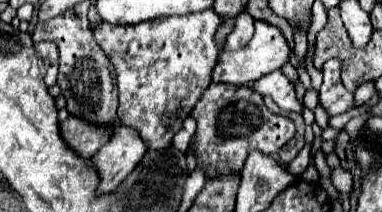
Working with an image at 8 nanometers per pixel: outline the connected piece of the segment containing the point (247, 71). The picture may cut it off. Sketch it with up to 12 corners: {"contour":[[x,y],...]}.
{"contour":[[257,20],[245,48],[221,52],[213,82],[247,86],[291,58],[273,24]]}

